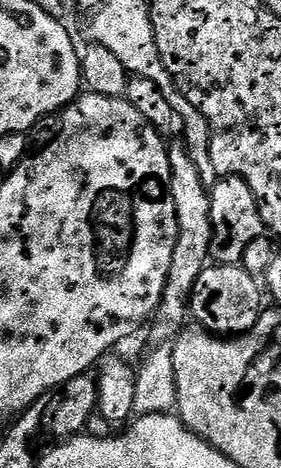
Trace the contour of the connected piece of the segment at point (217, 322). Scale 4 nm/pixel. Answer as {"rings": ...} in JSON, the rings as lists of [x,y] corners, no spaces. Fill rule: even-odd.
{"rings":[[[216,263],[205,267],[202,277],[198,277],[198,281],[192,290],[190,300],[191,318],[204,330],[212,332],[217,337],[245,335],[260,320],[262,314],[262,306],[260,307],[262,287],[261,284],[259,287],[256,283],[259,283],[257,276],[251,275],[250,272],[244,270],[243,266],[234,263]]]}

